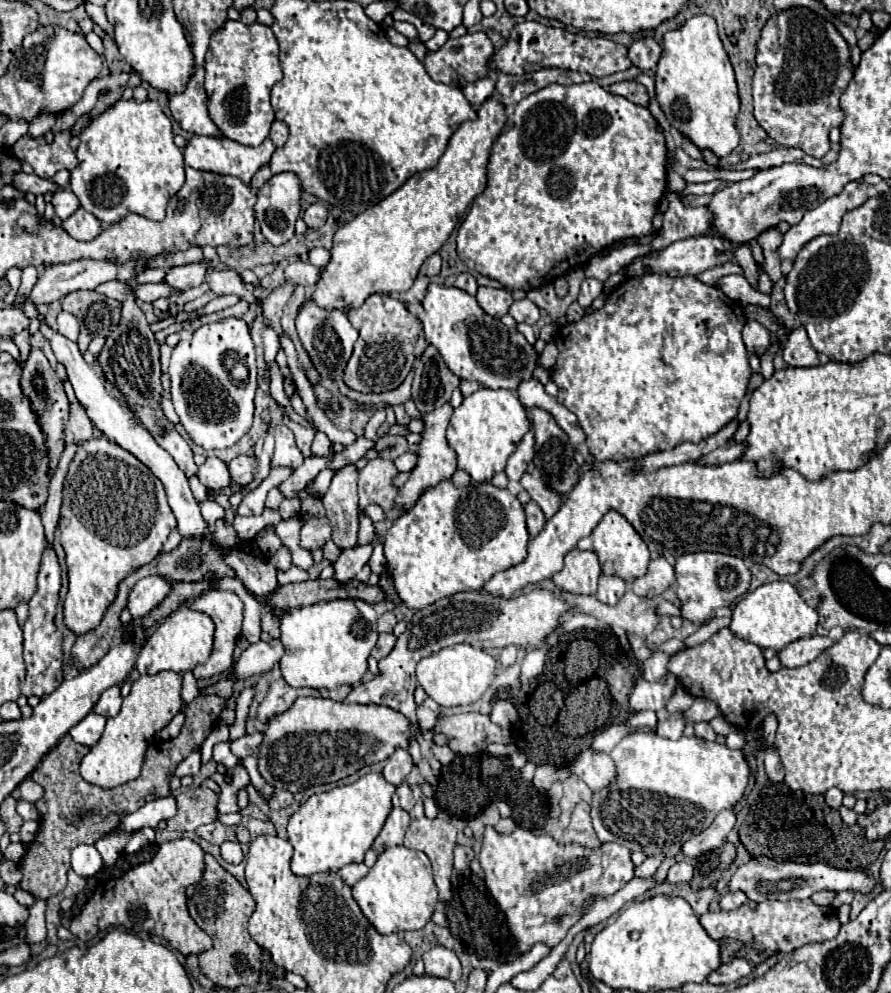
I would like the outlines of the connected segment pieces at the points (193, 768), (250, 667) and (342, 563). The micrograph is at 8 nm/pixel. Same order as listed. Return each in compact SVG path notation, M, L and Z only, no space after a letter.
M196 747L174 771L174 775L184 777L184 775L198 775L200 771L200 747Z
M280 639L272 641L260 641L256 645L250 645L234 665L232 677L236 679L246 679L252 675L262 675L268 673L284 655L284 645Z
M372 539L364 545L356 545L352 549L344 549L340 557L334 561L334 579L340 581L340 585L346 585L356 577L356 573L368 563L372 549L380 543L380 539Z

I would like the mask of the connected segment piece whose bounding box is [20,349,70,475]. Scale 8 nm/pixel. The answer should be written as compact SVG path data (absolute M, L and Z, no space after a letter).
M32 349L30 359L26 361L26 367L22 371L20 385L22 385L22 393L28 397L28 401L32 405L32 411L36 413L42 433L44 433L44 443L46 443L46 451L48 451L48 459L50 459L48 467L50 467L50 475L52 475L52 471L58 467L58 461L64 451L64 429L70 419L70 401L64 393L62 381L58 379L56 371L50 367L48 359L44 357L44 353L40 349Z

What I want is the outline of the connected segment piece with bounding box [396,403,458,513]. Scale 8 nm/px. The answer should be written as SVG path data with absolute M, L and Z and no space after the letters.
M444 403L440 407L436 407L432 413L426 413L422 417L424 421L424 431L422 431L422 441L418 443L418 463L416 467L410 471L410 479L406 481L404 487L400 487L398 495L396 495L396 505L402 513L406 513L408 509L412 509L412 505L416 505L416 501L420 499L420 493L424 493L424 489L430 489L432 485L438 485L442 479L450 479L456 469L458 469L458 461L456 461L456 453L450 449L448 441L446 441L446 427L450 425L450 417L452 417L452 405Z

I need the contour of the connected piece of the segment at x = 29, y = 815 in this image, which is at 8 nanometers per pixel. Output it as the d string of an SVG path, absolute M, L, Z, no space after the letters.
M20 797L18 803L16 803L16 811L18 811L18 815L20 815L22 819L40 819L34 803L30 803L30 801L22 799L22 797Z

